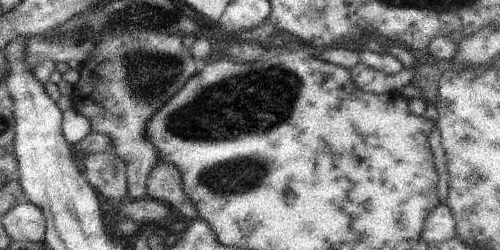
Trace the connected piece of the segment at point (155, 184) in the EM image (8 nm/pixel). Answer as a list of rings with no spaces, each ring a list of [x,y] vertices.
[[[166,161],[158,162],[147,178],[147,198],[161,200],[185,214],[190,222],[197,220],[193,202],[183,191],[182,175]]]

